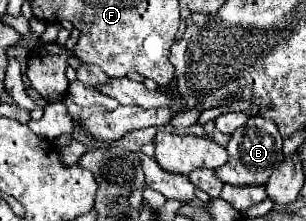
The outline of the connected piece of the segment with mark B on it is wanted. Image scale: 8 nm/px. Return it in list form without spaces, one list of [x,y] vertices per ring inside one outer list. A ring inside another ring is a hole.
[[[249,117],[245,127],[239,127],[227,145],[229,161],[217,169],[217,177],[229,185],[265,185],[269,175],[279,167],[283,159],[283,137],[277,125],[263,117]]]

